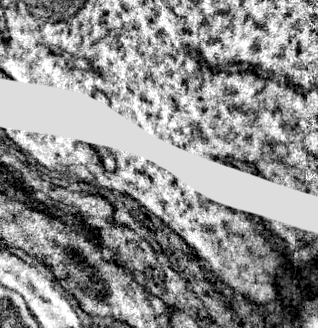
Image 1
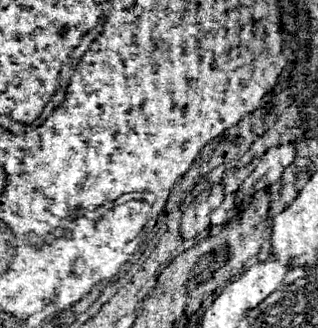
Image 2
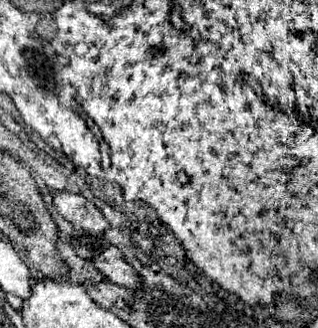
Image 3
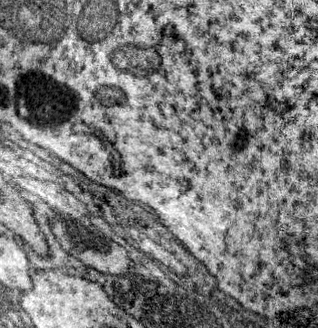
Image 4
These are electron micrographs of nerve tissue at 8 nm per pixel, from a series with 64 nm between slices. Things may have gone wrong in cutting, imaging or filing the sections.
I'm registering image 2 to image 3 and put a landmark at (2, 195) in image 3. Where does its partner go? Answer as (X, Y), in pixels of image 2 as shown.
(179, 295)

